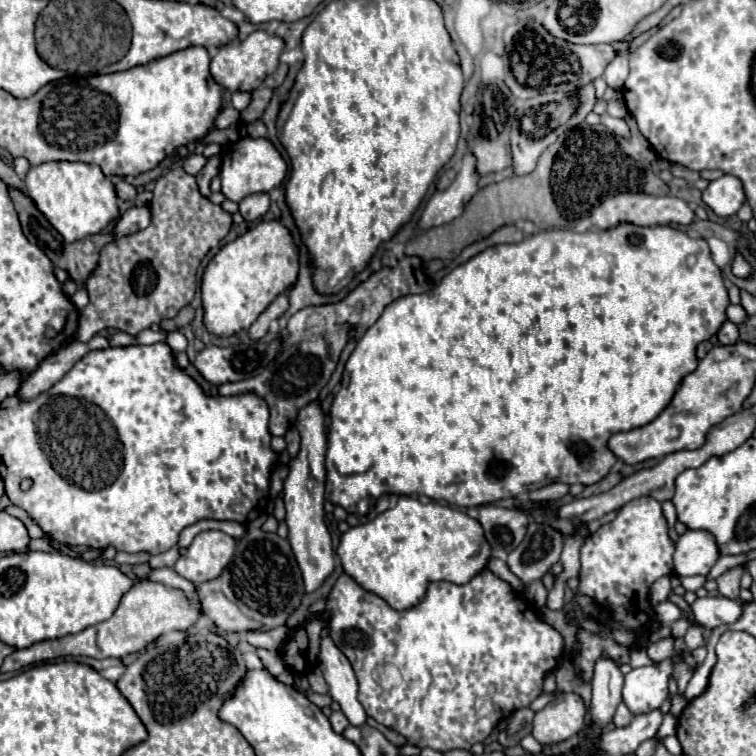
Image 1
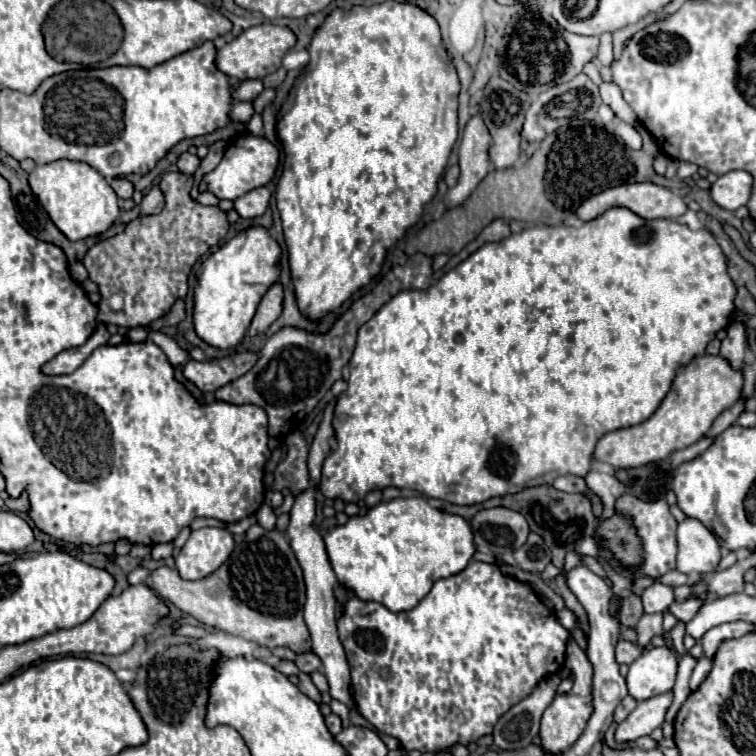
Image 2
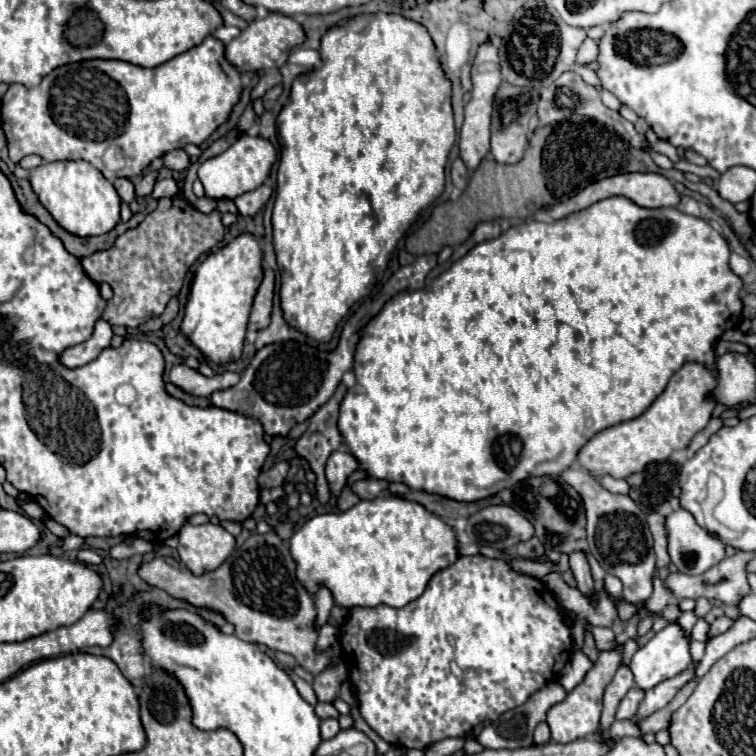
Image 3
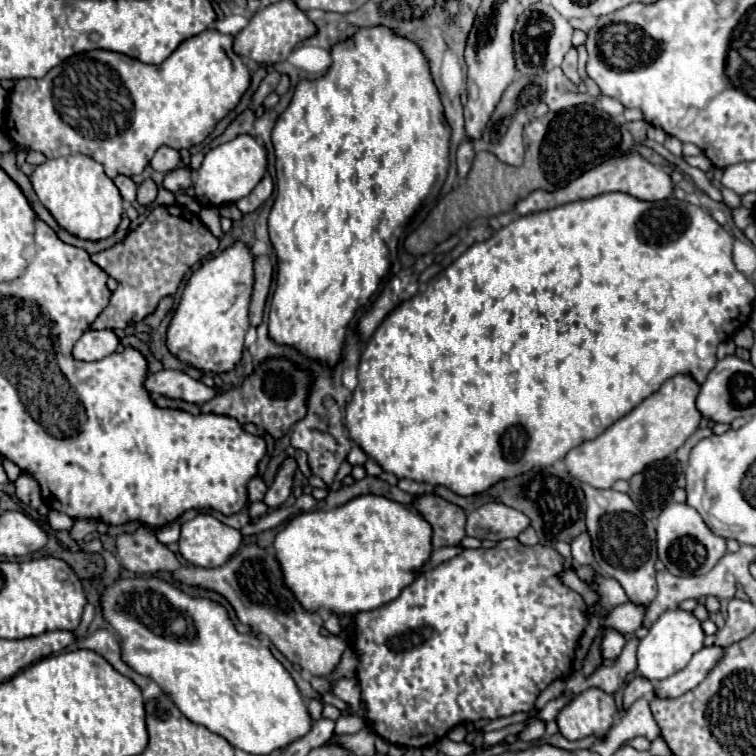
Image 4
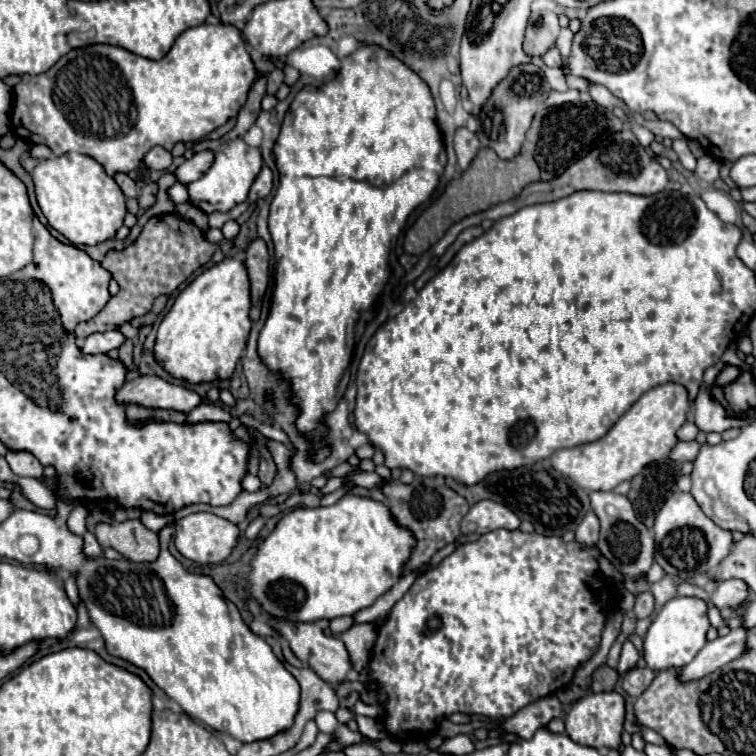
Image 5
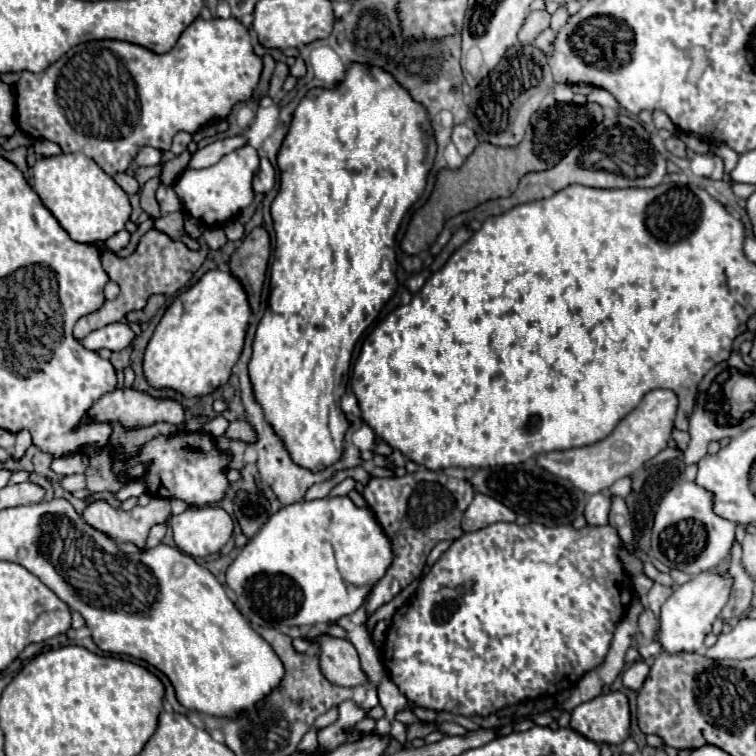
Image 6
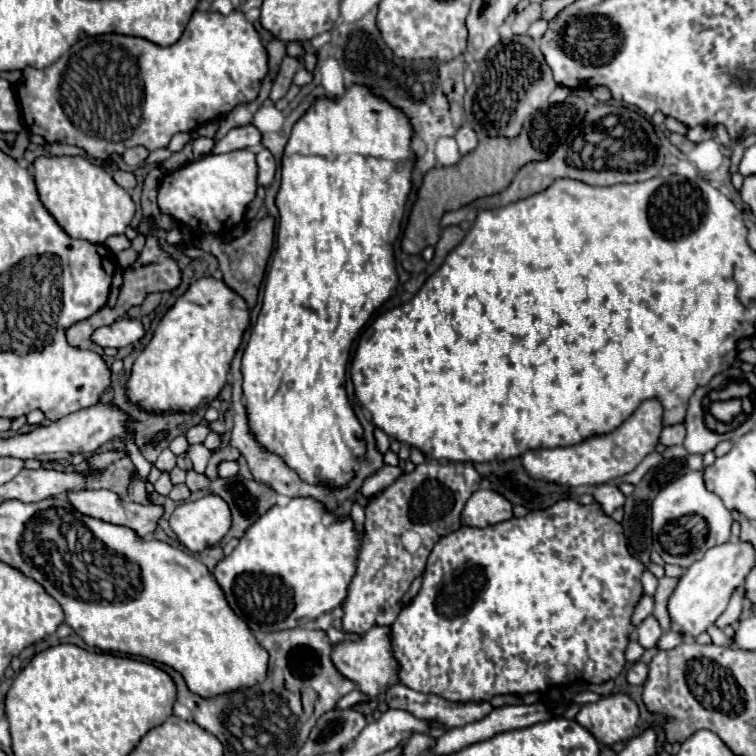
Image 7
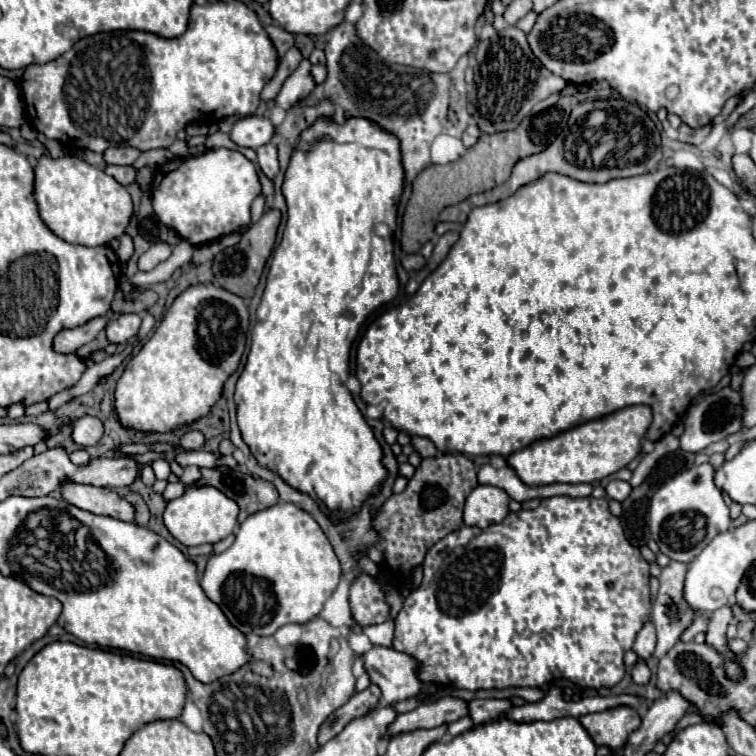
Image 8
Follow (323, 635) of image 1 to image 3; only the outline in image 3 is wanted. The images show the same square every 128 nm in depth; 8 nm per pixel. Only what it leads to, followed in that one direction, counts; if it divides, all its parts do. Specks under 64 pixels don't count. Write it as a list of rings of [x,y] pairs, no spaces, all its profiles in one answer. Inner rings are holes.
[[[320,588],[316,594],[314,594],[314,604],[316,604],[316,610],[318,610],[318,616],[316,616],[316,622],[318,622],[318,628],[322,624],[326,624],[328,616],[330,616],[330,610],[334,606],[334,600],[332,600],[332,594],[328,588]]]

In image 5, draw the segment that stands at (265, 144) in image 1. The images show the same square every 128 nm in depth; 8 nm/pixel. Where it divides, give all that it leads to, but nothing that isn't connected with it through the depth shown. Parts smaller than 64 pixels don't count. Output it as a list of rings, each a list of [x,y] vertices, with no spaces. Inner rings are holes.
[[[236,138],[236,140],[228,142],[228,146],[224,146],[222,150],[216,152],[214,164],[210,166],[210,170],[200,180],[186,186],[188,194],[190,194],[190,202],[206,214],[228,212],[236,204],[242,204],[248,200],[248,190],[250,190],[254,178],[258,176],[260,168],[262,168],[260,150],[248,146],[242,138]]]

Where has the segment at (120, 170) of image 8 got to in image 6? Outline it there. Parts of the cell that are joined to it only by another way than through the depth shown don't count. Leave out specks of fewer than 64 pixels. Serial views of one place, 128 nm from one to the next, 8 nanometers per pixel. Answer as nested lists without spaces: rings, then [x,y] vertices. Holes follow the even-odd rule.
[[[122,172],[122,174],[116,174],[116,176],[112,176],[112,178],[116,180],[116,184],[118,184],[126,194],[136,194],[136,192],[138,192],[138,182],[136,182],[134,176]]]

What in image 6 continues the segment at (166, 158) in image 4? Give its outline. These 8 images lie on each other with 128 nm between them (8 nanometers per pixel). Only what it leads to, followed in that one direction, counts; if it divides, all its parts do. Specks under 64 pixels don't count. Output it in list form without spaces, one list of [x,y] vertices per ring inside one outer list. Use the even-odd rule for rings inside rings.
[[[144,146],[144,148],[140,148],[140,152],[136,154],[134,162],[136,162],[138,166],[154,166],[154,164],[160,164],[160,162],[162,162],[162,152],[156,150],[156,148]]]

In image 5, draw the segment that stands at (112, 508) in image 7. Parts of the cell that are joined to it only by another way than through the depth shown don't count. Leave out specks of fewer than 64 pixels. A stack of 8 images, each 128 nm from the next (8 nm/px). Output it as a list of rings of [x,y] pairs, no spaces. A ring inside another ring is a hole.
[[[126,520],[116,524],[100,522],[94,530],[102,548],[114,548],[124,558],[134,562],[152,562],[158,558],[158,534],[150,532],[140,520]]]

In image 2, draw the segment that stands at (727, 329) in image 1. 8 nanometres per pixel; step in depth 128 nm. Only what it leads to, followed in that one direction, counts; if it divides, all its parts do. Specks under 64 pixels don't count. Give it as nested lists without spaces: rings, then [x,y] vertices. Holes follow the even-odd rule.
[[[734,322],[728,326],[728,336],[722,340],[720,356],[728,360],[728,364],[736,370],[744,366],[744,350],[746,350],[746,328],[742,322]]]

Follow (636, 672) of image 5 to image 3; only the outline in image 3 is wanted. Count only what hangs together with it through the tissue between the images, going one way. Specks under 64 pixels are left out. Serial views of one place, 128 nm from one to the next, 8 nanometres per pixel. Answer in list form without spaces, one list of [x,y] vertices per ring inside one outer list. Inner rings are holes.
[[[630,688],[630,692],[624,696],[624,700],[618,706],[616,712],[616,720],[632,720],[636,716],[636,708],[640,704],[640,700],[644,698],[644,690],[642,688]]]

